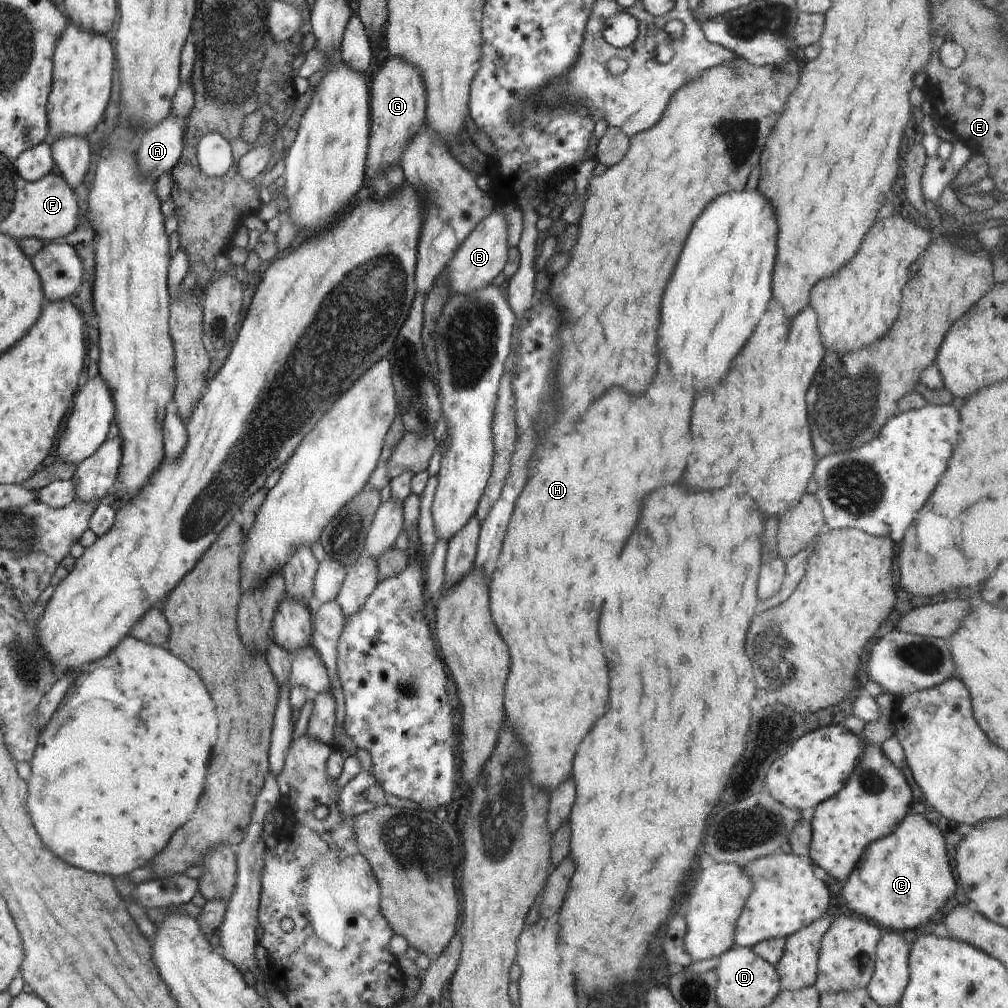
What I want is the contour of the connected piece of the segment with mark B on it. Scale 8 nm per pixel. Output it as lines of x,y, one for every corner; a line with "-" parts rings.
493,210
486,218
483,218
457,248
455,255
447,264
446,280
448,288
454,295
469,295
479,291
486,285
493,283
495,278
502,273
502,269
508,258
507,226
505,214

